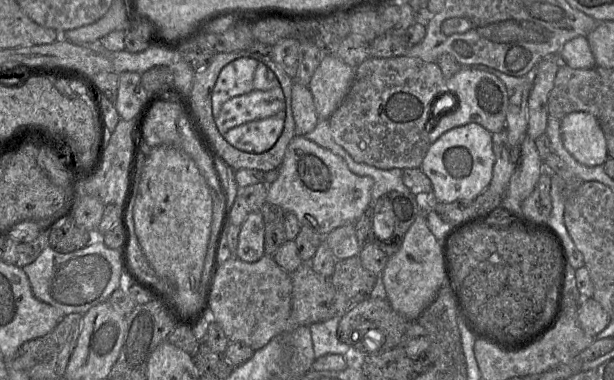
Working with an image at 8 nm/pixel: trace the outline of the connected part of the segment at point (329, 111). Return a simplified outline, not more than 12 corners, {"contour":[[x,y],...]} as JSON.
{"contour":[[323,57],[308,85],[319,119],[329,119],[350,89],[355,67]]}

